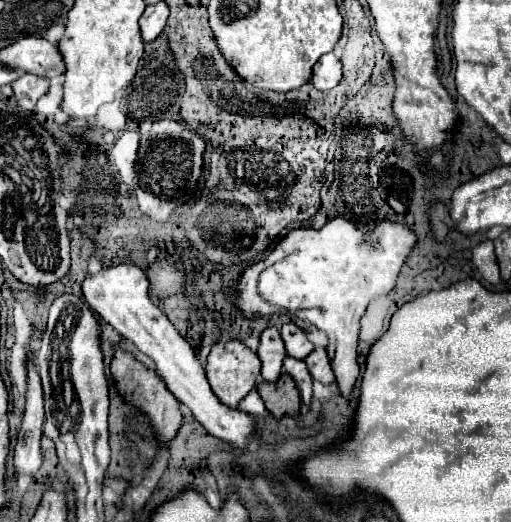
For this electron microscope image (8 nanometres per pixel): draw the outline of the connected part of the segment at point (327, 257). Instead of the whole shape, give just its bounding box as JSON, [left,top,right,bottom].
[256,216,418,396]

